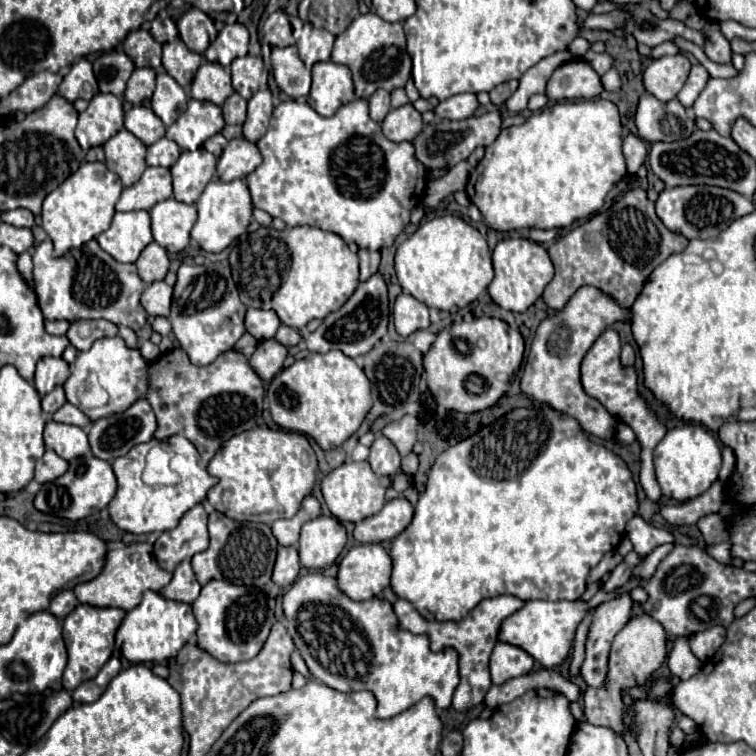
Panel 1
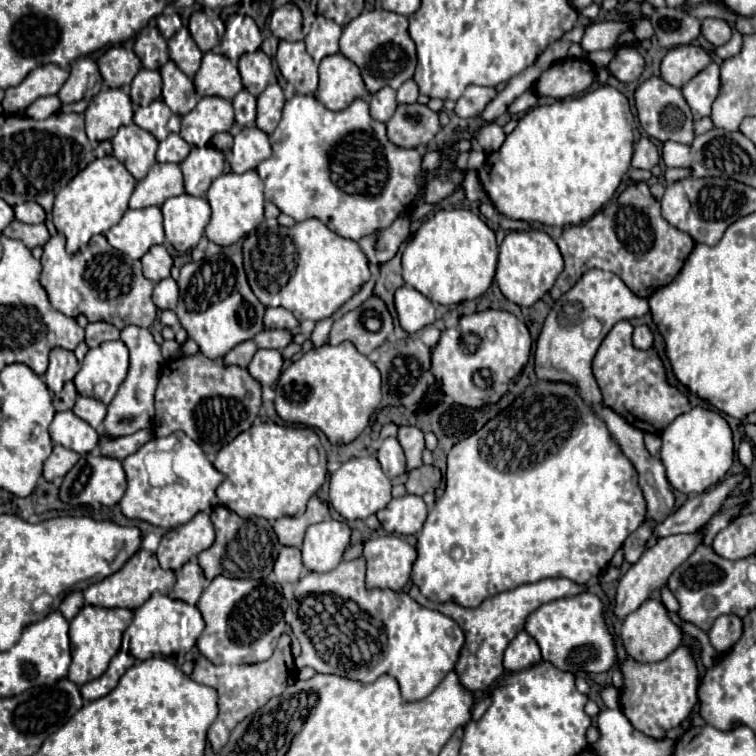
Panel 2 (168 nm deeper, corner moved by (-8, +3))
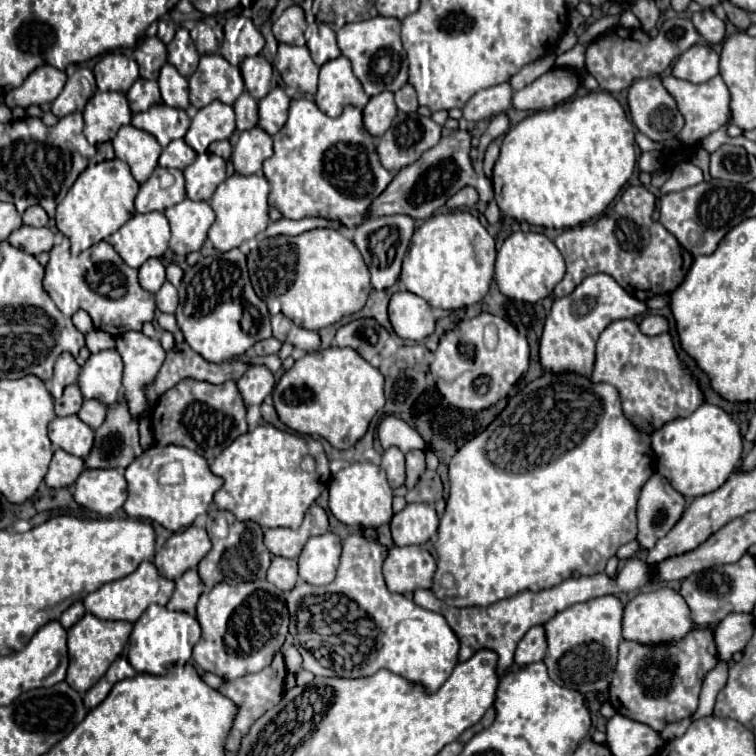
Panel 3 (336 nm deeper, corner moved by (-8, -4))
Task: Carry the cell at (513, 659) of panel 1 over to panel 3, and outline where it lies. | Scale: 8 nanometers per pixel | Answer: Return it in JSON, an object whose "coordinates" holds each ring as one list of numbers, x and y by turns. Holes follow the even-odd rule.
{"coordinates":[[531,627,525,637,519,641,517,651,515,651,515,663,517,665,529,665,535,661,541,661,545,657,545,635,543,635,543,627]]}

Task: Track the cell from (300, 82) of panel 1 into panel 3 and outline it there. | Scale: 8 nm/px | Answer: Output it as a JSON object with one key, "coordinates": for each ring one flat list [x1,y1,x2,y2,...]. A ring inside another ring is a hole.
{"coordinates":[[281,43,273,65,281,73,287,87,293,87,301,95,317,93,319,67,315,67,307,47,291,47]]}

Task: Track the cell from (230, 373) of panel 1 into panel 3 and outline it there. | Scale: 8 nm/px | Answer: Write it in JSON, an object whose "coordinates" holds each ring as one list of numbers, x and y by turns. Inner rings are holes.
{"coordinates":[[183,379,159,397,155,407,151,409,149,421,153,421,155,445,159,447,165,447,169,443,181,445,203,455,211,463,239,435,247,433,245,415,247,407,235,381,213,385,207,381]]}

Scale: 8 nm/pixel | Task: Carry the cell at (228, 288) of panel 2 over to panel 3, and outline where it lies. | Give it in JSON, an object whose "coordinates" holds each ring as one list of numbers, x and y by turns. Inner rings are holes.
{"coordinates":[[239,249,201,257,197,265,185,271,179,285,179,311,175,317,187,345,209,363,229,361,231,357,247,353,259,339,271,337,267,305,255,295,245,255]]}

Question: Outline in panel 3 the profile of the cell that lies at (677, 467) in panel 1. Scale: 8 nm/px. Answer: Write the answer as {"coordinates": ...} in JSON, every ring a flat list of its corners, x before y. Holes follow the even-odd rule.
{"coordinates":[[703,403,691,417,675,419,651,435,651,447,657,453,657,471,685,497,701,497,717,491,735,471,743,437,737,423,717,405]]}

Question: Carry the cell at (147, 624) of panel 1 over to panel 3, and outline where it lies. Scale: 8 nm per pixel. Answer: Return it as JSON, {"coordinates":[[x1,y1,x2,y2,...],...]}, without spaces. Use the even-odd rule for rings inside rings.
{"coordinates":[[153,603,143,611,143,615,133,625,127,659,139,673,163,675,163,669,187,663,191,659,193,645,199,643,199,639,201,639,201,627,193,615,181,611,169,611,167,607]]}

